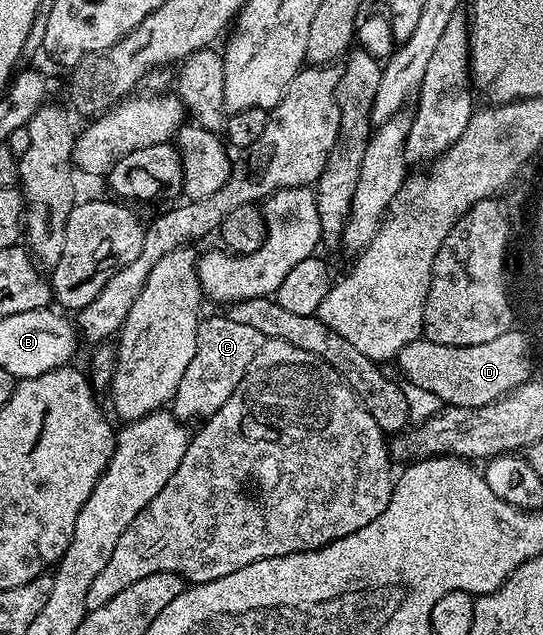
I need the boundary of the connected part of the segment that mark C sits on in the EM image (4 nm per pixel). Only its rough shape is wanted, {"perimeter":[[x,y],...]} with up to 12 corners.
{"perimeter":[[226,316],[199,323],[173,399],[206,420],[241,384],[265,335]]}

